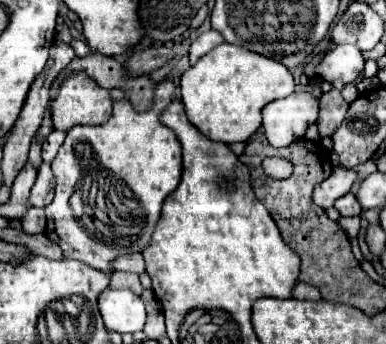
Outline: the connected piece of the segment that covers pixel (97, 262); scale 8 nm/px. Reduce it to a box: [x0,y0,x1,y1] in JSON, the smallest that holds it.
[46,82,182,276]

